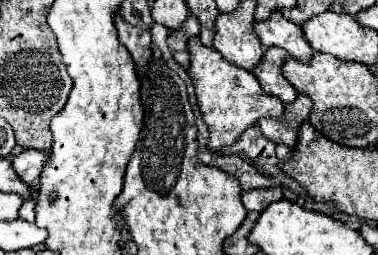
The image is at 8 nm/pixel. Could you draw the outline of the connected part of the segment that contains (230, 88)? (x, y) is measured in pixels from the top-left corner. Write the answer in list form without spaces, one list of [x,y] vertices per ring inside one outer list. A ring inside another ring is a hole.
[[[191,37],[187,41],[189,47],[189,77],[195,85],[195,97],[199,111],[203,115],[203,121],[209,127],[209,149],[219,149],[223,145],[233,145],[239,135],[255,125],[261,117],[279,117],[283,115],[283,103],[259,87],[255,75],[247,69],[235,67],[229,63],[219,51],[213,47],[205,47],[199,43],[197,37]]]

